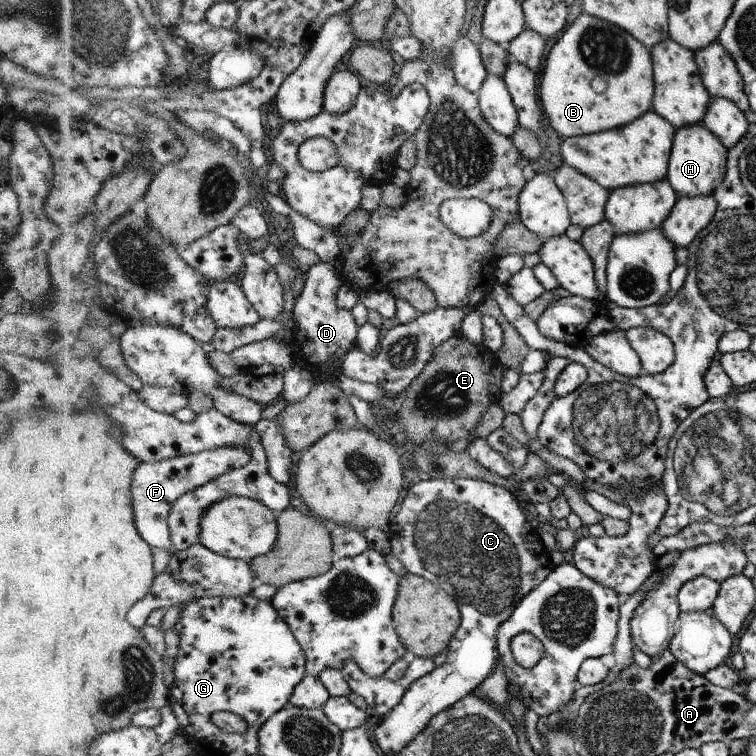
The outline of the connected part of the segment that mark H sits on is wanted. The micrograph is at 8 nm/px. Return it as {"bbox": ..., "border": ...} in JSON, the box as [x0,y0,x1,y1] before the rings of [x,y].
{"bbox":[666,122,728,198],"border":[[[703,122],[678,128],[672,140],[666,175],[666,179],[673,185],[678,198],[713,194],[714,190],[721,186],[722,180],[725,180],[726,174],[728,174],[728,149],[722,144],[722,140],[718,140],[714,132],[710,132]]]}

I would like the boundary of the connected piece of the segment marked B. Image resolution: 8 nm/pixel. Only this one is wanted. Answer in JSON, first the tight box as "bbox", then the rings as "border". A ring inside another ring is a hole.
{"bbox":[542,12,654,139],"border":[[[582,12],[574,24],[570,24],[558,41],[550,48],[546,58],[544,74],[542,74],[542,108],[546,112],[550,126],[563,139],[576,135],[588,135],[604,132],[614,128],[622,128],[630,122],[645,115],[652,108],[654,96],[654,78],[652,78],[652,61],[650,52],[642,42],[638,42],[630,32],[618,28],[598,17]],[[594,80],[604,82],[604,90],[594,90]]]}

